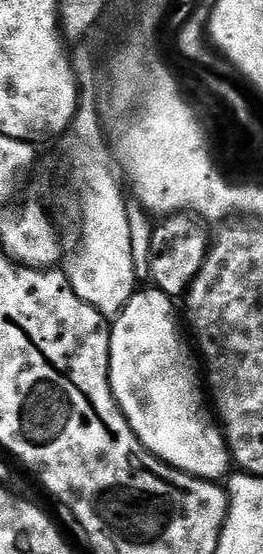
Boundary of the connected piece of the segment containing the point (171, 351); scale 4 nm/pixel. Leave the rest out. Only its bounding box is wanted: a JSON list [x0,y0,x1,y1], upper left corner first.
[108,289,234,483]

